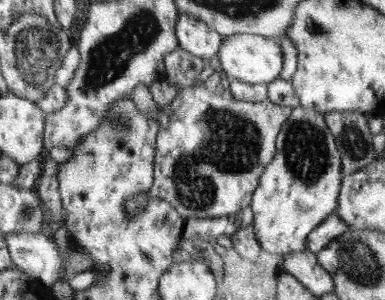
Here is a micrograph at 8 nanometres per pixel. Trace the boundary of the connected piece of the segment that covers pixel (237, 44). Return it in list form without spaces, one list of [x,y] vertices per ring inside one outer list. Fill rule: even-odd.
[[[240,33],[226,36],[218,53],[220,65],[230,80],[239,80],[251,85],[269,85],[280,79],[284,71],[285,54],[280,40],[262,35]]]

